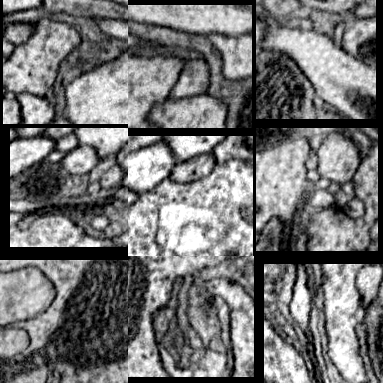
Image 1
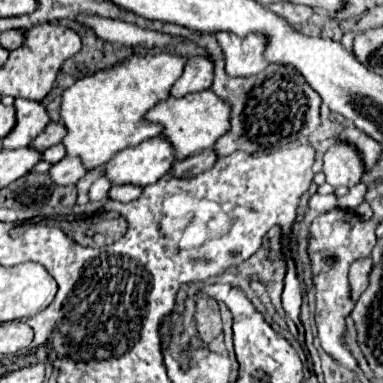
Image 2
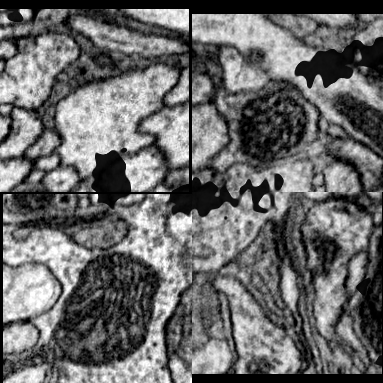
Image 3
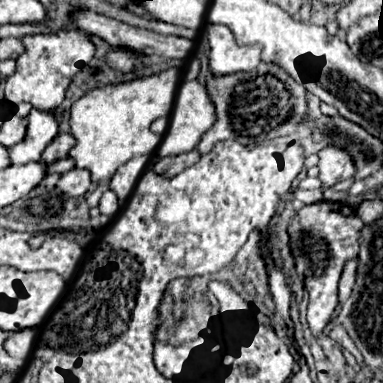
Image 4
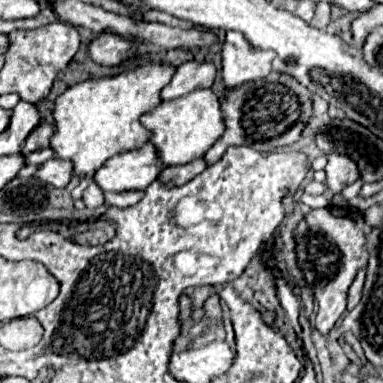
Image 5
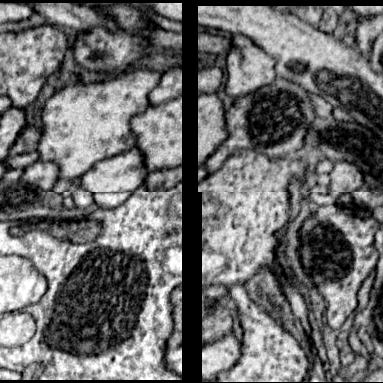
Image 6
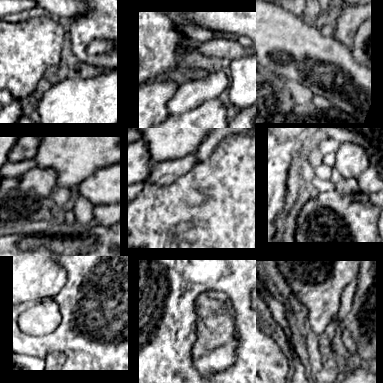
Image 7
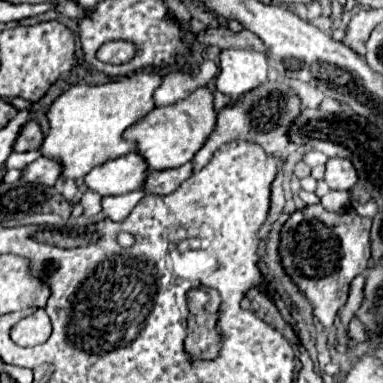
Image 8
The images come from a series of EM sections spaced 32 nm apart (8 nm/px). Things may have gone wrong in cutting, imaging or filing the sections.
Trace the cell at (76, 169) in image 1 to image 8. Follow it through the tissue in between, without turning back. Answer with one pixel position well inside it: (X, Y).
(44, 171)

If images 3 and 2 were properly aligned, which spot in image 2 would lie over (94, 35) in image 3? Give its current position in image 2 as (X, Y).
(97, 27)

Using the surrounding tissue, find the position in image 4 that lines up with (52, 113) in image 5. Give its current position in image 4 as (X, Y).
(67, 122)

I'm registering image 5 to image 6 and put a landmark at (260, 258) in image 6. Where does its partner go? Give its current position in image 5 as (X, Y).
(250, 259)

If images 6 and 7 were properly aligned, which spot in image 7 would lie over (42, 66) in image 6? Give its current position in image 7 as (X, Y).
(41, 58)

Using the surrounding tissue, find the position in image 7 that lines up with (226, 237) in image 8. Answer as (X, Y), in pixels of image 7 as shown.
(226, 229)

